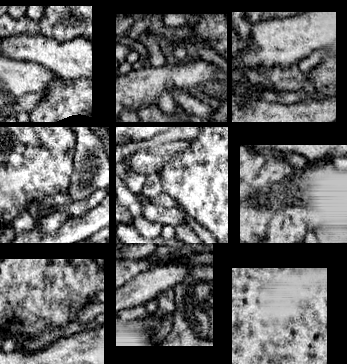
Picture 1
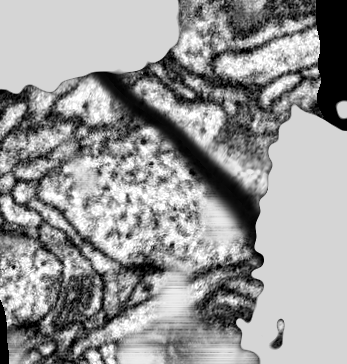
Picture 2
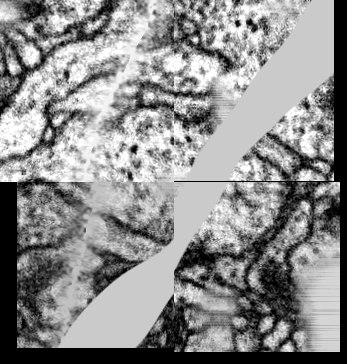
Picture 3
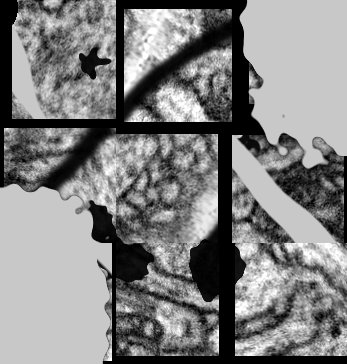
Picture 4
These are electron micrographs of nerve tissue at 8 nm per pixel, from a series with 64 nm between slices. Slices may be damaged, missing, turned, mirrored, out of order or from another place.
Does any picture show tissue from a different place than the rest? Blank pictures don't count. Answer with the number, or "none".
none

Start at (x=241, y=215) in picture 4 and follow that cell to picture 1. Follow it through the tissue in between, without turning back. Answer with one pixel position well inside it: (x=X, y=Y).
(x=166, y=301)

